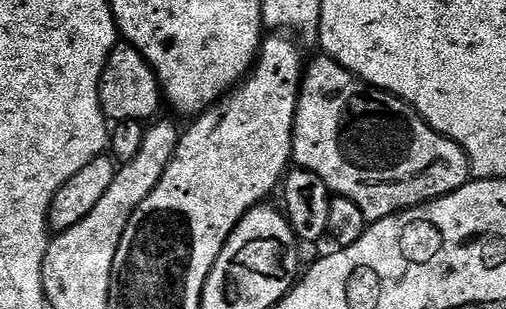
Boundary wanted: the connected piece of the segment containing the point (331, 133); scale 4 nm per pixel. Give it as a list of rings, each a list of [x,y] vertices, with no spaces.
[[[317,55],[313,61],[309,60],[307,62],[304,76],[300,83],[300,98],[296,104],[296,122],[292,132],[292,161],[299,168],[318,175],[318,179],[322,179],[322,183],[326,183],[326,187],[331,189],[335,196],[354,199],[354,203],[358,203],[358,208],[362,211],[362,215],[366,215],[366,219],[370,223],[381,221],[395,213],[402,213],[405,209],[415,209],[416,206],[424,205],[428,201],[437,201],[439,197],[445,197],[454,191],[458,191],[463,185],[468,184],[470,180],[468,155],[458,142],[451,141],[450,138],[443,137],[441,133],[430,128],[416,114],[416,110],[405,103],[401,97],[396,97],[393,93],[385,93],[382,89],[375,89],[373,85],[365,85],[349,69],[339,65],[332,57],[323,55]]]

